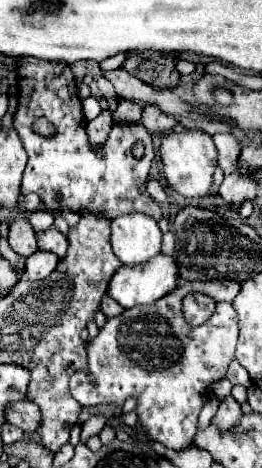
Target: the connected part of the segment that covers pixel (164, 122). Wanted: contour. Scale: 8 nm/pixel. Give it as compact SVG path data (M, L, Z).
M147 104L143 108L143 118L141 118L141 124L149 130L149 132L171 132L175 126L177 126L177 120L173 116L167 116L161 112L159 106L155 104Z

